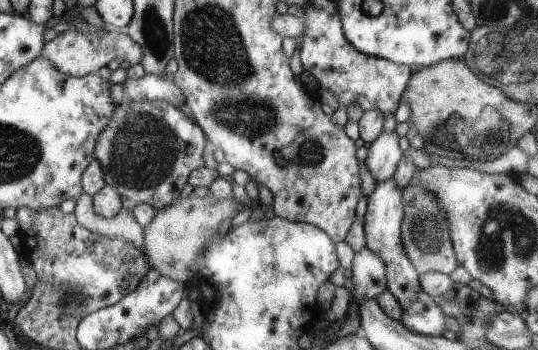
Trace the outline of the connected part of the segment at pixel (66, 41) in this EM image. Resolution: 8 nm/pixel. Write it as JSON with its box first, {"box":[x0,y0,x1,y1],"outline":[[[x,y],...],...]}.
{"box":[41,27,143,77],"outline":[[[109,27],[105,30],[95,29],[91,32],[82,32],[71,28],[71,30],[60,32],[59,36],[47,42],[41,56],[47,58],[63,74],[82,77],[91,73],[98,74],[101,67],[108,65],[111,60],[119,62],[125,60],[133,66],[140,65],[143,58],[143,48],[122,29]]]}

